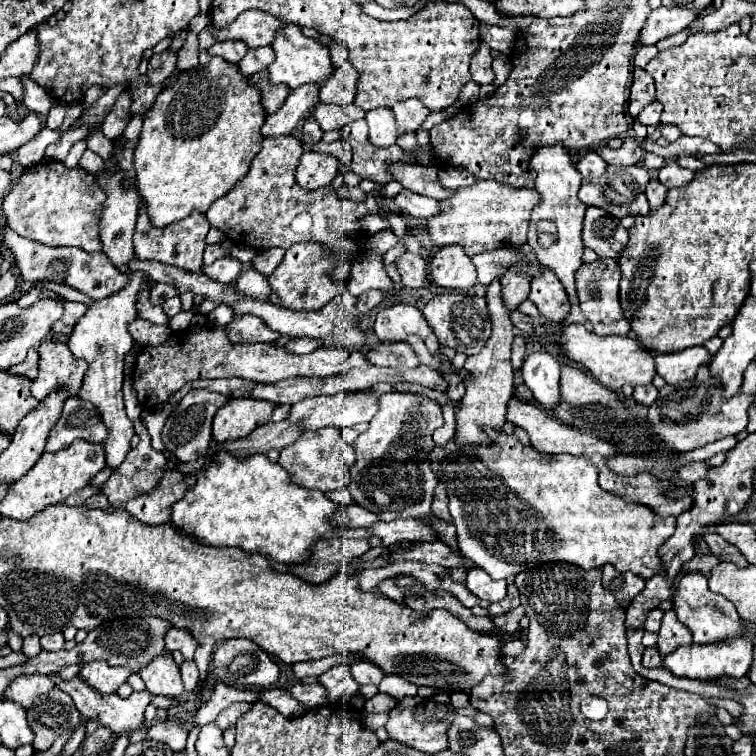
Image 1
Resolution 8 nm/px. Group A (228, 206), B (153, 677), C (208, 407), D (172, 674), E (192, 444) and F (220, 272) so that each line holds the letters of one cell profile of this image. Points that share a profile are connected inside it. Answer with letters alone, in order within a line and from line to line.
A
B D
C E
F

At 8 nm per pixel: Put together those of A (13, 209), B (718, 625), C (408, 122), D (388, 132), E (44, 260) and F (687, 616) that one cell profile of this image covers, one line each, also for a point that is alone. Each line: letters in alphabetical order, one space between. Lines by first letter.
A
B F
C
D
E

